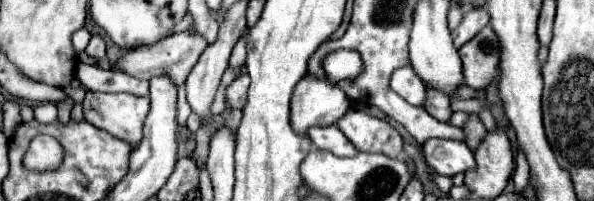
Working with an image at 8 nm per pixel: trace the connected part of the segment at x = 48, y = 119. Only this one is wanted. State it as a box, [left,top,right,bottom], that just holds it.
[34,102,58,124]

